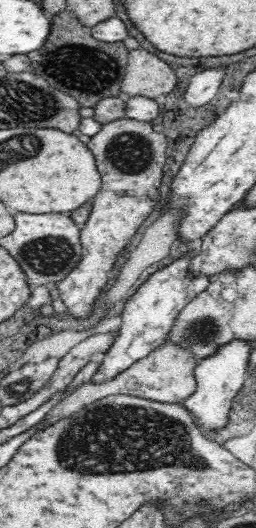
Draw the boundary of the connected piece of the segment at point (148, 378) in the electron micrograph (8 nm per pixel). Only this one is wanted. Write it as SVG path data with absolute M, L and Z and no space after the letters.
M167 339L163 345L149 353L147 357L136 361L129 369L119 373L112 380L102 384L91 382L90 384L80 385L71 395L60 401L43 420L48 421L49 425L54 424L63 417L69 417L69 415L77 413L81 407L109 395L130 395L155 402L179 404L181 399L188 398L196 389L194 369L197 363L198 358L190 351L190 347L173 343Z

